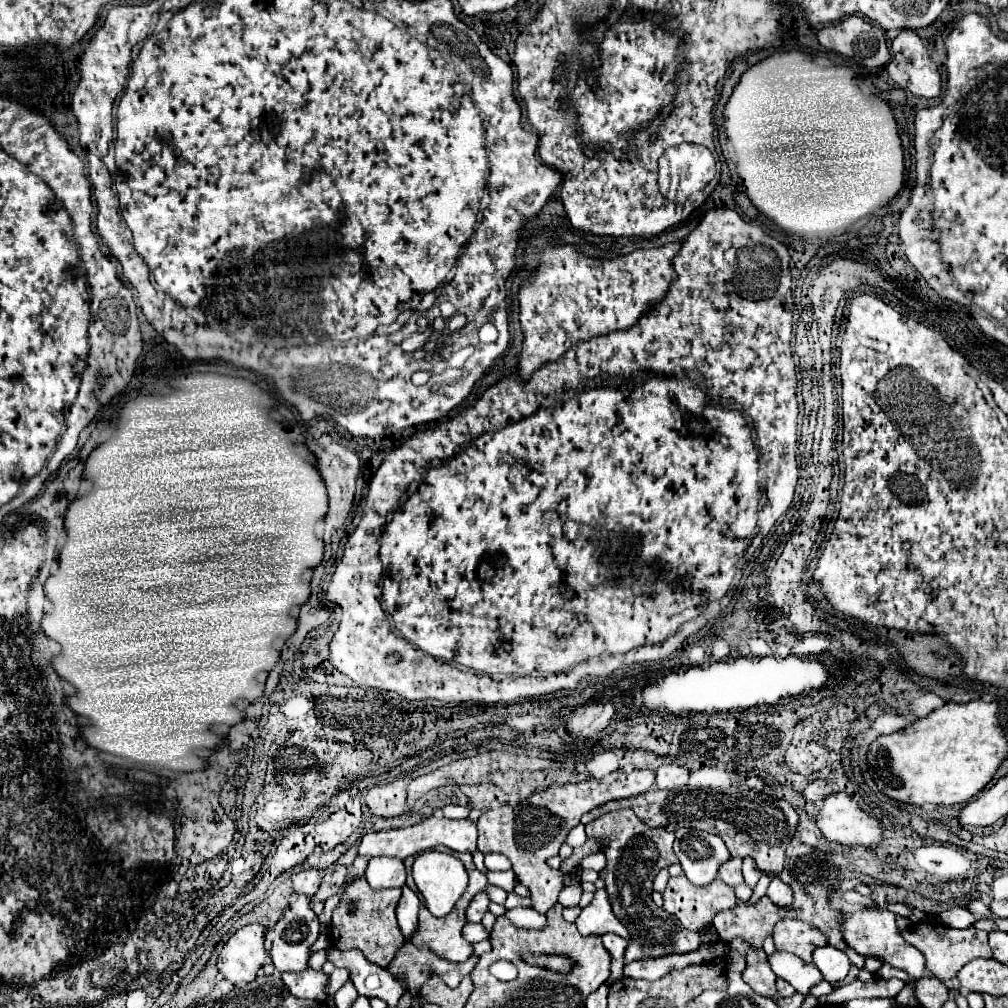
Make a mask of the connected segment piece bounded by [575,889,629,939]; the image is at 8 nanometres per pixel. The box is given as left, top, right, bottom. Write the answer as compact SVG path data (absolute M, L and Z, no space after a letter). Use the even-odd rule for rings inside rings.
M595 891L593 901L581 911L581 915L575 921L579 933L583 937L589 935L605 935L605 933L615 933L621 935L625 939L629 939L629 931L625 929L625 925L615 917L613 909L611 909L611 901L607 897L607 891Z

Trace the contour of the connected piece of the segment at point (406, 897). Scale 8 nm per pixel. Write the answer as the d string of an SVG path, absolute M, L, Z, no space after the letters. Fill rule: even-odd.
M403 885L401 889L403 889L403 895L397 905L397 921L399 921L403 937L411 941L413 933L417 931L420 901L417 894L407 885Z

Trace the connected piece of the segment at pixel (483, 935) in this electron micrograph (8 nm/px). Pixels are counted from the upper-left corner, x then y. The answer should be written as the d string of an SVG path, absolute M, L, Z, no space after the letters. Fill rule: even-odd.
M467 923L465 927L463 927L463 937L469 941L469 943L479 943L479 941L483 941L483 939L487 939L489 937L489 933L483 929L483 925L481 923Z

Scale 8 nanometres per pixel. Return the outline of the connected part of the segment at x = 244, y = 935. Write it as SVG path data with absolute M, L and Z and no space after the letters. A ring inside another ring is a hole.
M245 925L237 929L221 947L217 967L231 983L253 981L265 961L263 925Z

